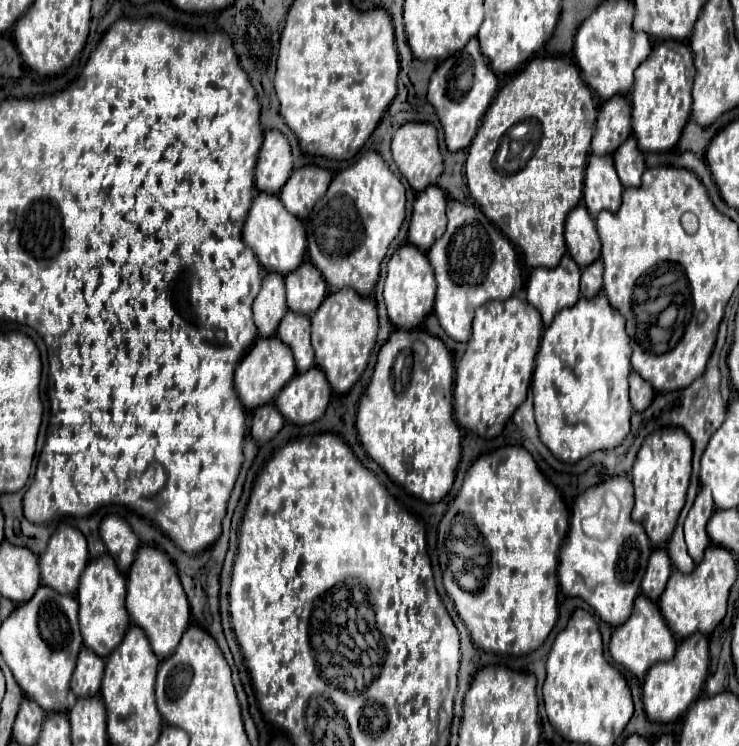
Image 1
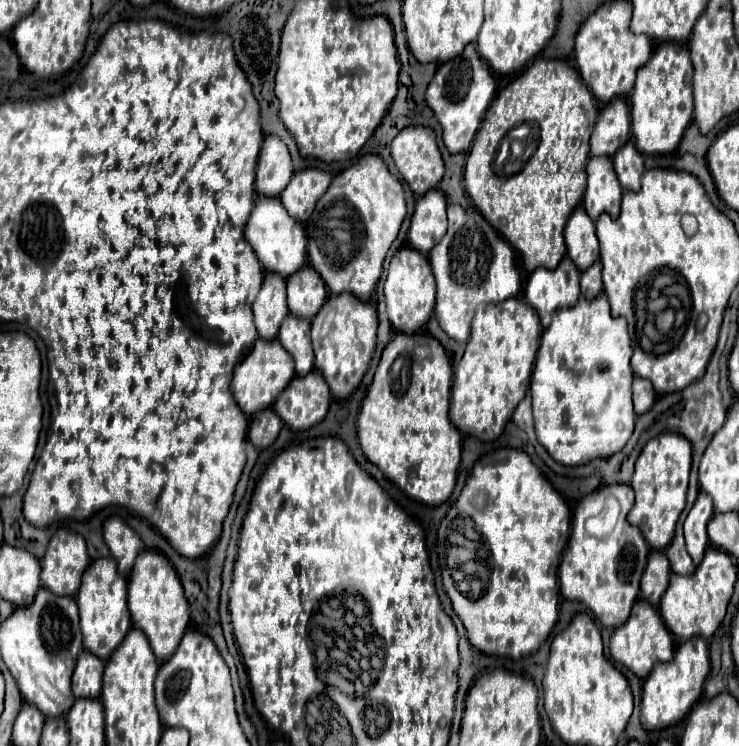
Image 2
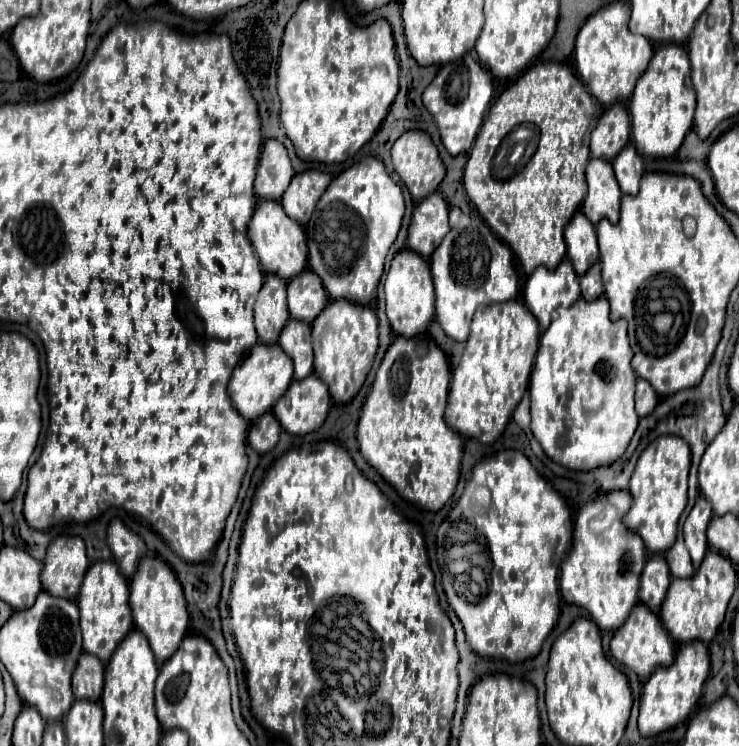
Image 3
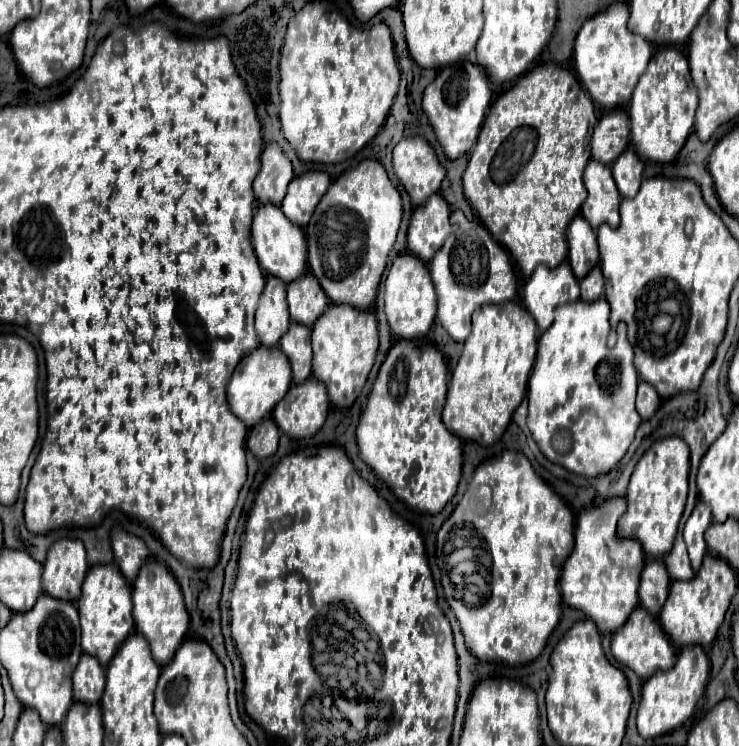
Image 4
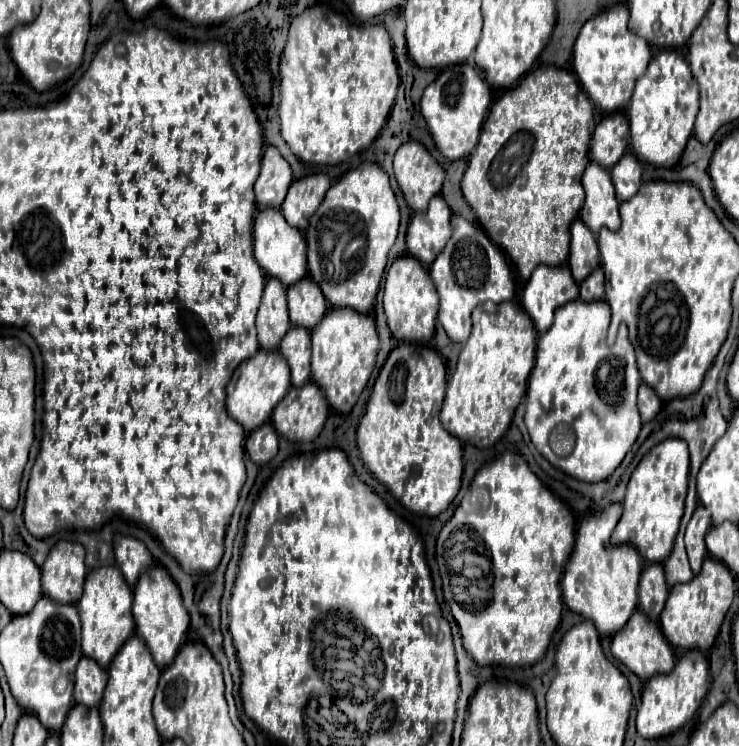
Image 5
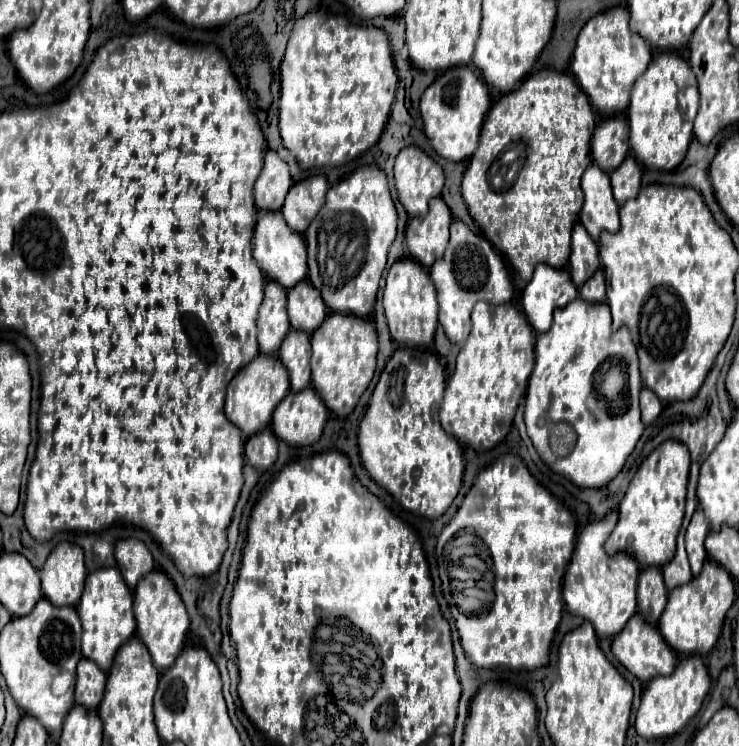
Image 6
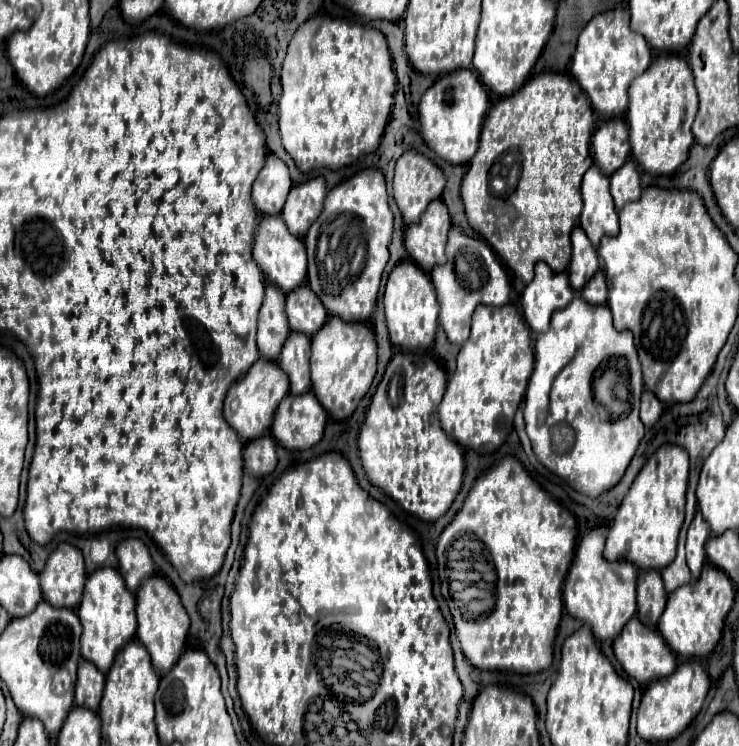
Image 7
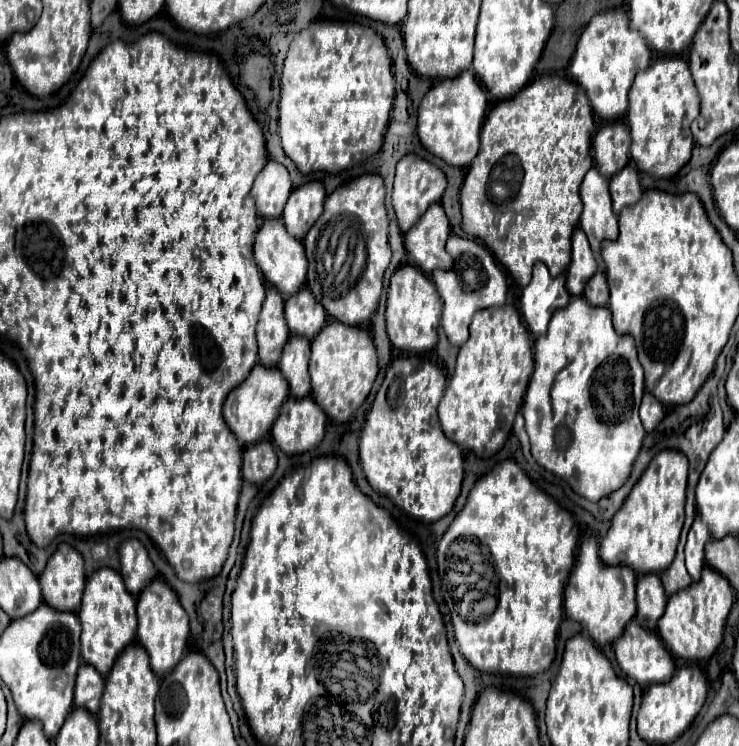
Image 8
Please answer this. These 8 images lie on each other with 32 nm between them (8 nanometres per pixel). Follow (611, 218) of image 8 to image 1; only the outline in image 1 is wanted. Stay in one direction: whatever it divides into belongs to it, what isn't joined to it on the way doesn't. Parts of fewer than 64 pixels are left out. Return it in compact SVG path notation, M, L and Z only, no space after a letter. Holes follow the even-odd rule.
M590 154L584 176L584 204L596 218L600 210L616 212L620 208L620 196L624 186L620 184L612 156Z

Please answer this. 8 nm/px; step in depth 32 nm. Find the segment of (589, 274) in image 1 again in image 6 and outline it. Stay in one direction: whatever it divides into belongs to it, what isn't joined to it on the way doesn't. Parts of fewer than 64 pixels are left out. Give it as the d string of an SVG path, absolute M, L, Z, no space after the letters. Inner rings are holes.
M598 268L592 278L588 278L582 288L580 288L580 298L588 300L588 302L600 302L604 300L604 292L606 292L606 280L604 280L604 272Z

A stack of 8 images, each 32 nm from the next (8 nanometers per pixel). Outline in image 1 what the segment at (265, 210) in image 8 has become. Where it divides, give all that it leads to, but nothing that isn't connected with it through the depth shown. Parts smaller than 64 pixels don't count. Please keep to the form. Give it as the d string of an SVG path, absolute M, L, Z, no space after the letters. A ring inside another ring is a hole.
M264 130L264 140L256 162L256 188L268 194L278 194L292 172L292 150L282 132Z

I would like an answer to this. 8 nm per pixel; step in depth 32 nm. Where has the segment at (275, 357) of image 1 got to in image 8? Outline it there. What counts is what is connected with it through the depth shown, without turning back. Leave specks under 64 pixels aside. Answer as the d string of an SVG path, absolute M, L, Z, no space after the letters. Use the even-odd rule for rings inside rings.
M256 364L248 378L238 384L234 390L230 390L226 402L224 402L224 420L236 432L236 438L240 444L252 444L252 440L260 440L260 436L268 436L270 428L278 416L280 404L288 398L288 380L284 380L284 374L276 366L264 366Z

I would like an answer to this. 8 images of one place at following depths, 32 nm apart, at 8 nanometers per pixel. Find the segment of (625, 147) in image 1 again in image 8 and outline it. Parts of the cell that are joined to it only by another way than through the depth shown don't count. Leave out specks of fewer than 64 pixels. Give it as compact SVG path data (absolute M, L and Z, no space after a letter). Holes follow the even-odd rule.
M628 164L628 168L622 168L620 172L616 172L616 176L612 176L610 194L612 194L612 204L614 204L616 214L624 206L640 200L642 186L640 186L640 176L638 176L634 164Z

